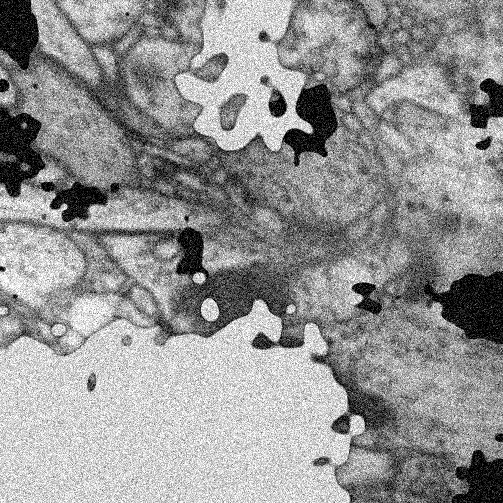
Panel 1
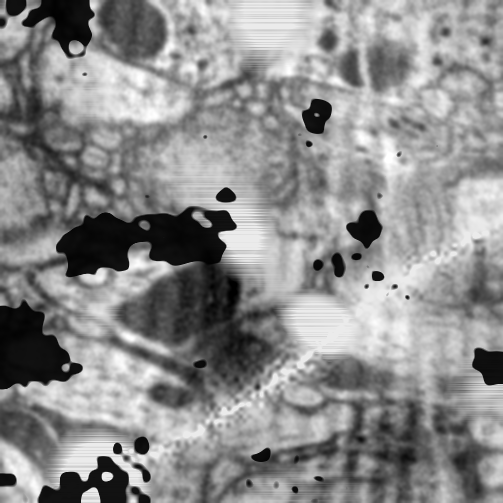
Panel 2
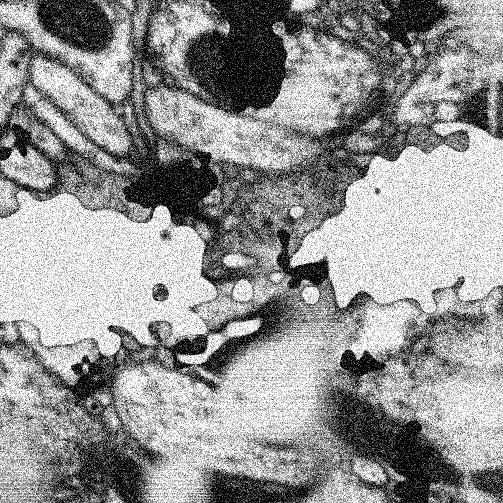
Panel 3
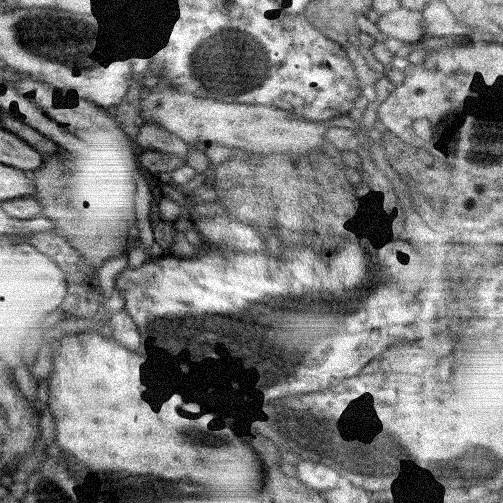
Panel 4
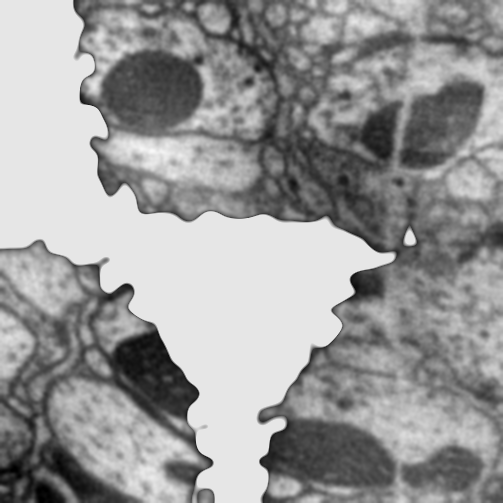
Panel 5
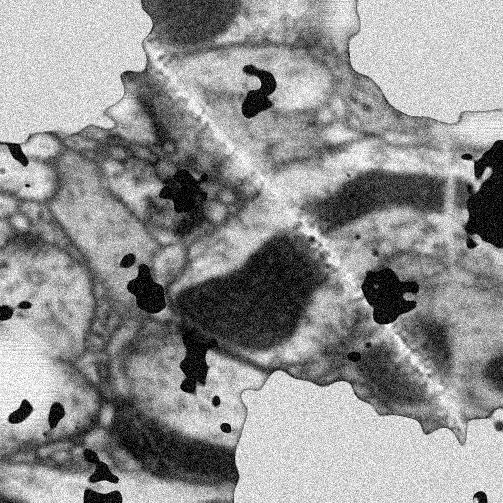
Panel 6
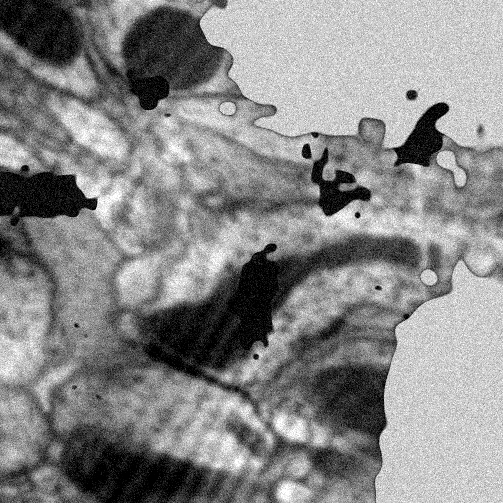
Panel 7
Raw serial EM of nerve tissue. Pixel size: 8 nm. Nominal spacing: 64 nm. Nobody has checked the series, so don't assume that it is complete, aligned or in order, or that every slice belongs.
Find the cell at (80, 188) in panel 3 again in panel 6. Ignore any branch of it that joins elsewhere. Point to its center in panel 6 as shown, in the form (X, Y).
(119, 249)

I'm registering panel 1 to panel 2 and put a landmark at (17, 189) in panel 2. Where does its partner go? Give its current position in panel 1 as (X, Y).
(112, 164)

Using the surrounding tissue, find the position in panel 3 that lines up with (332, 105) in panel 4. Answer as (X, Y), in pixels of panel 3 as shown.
(350, 113)

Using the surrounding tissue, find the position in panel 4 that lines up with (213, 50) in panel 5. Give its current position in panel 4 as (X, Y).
(287, 30)

